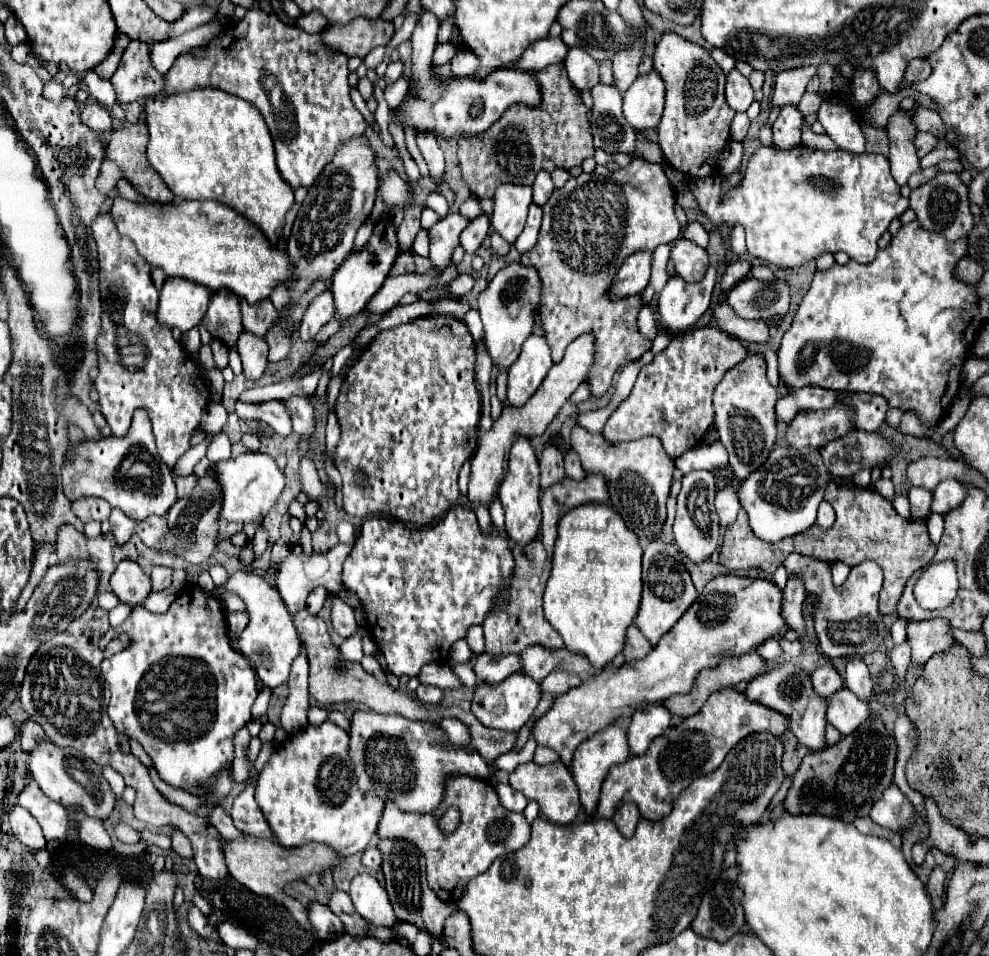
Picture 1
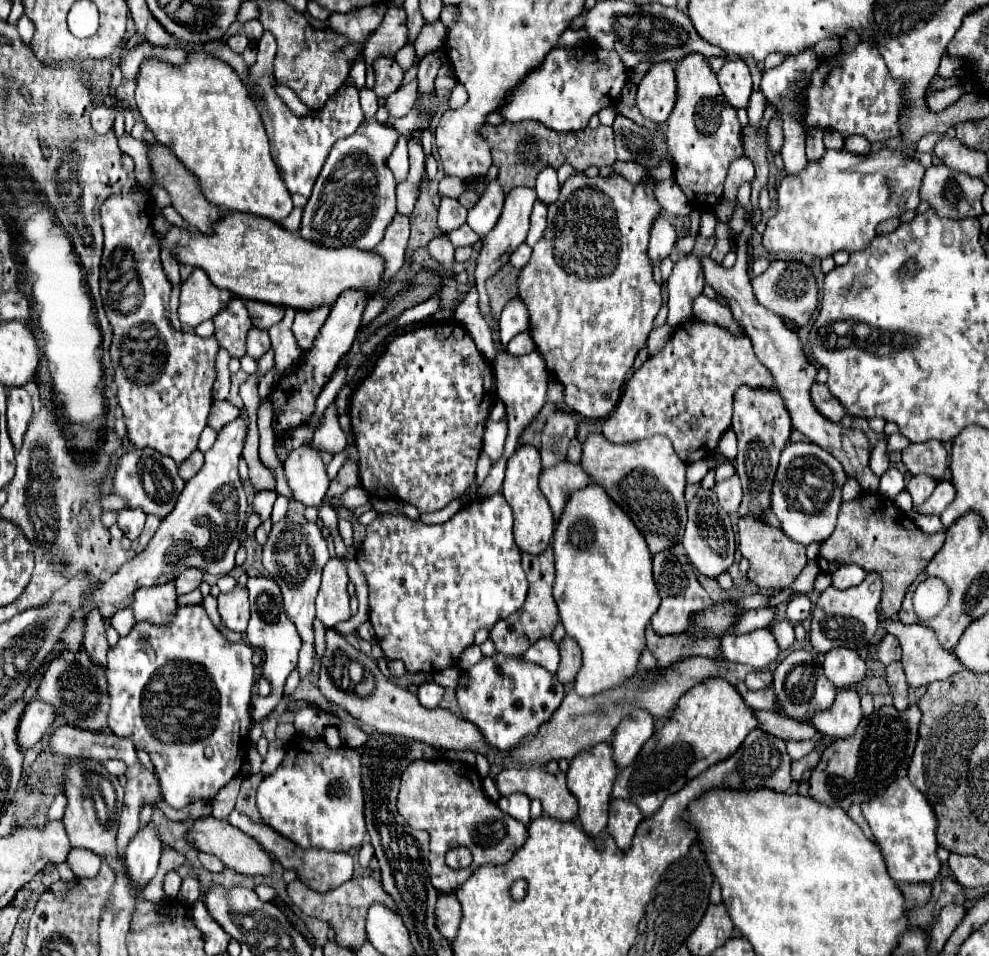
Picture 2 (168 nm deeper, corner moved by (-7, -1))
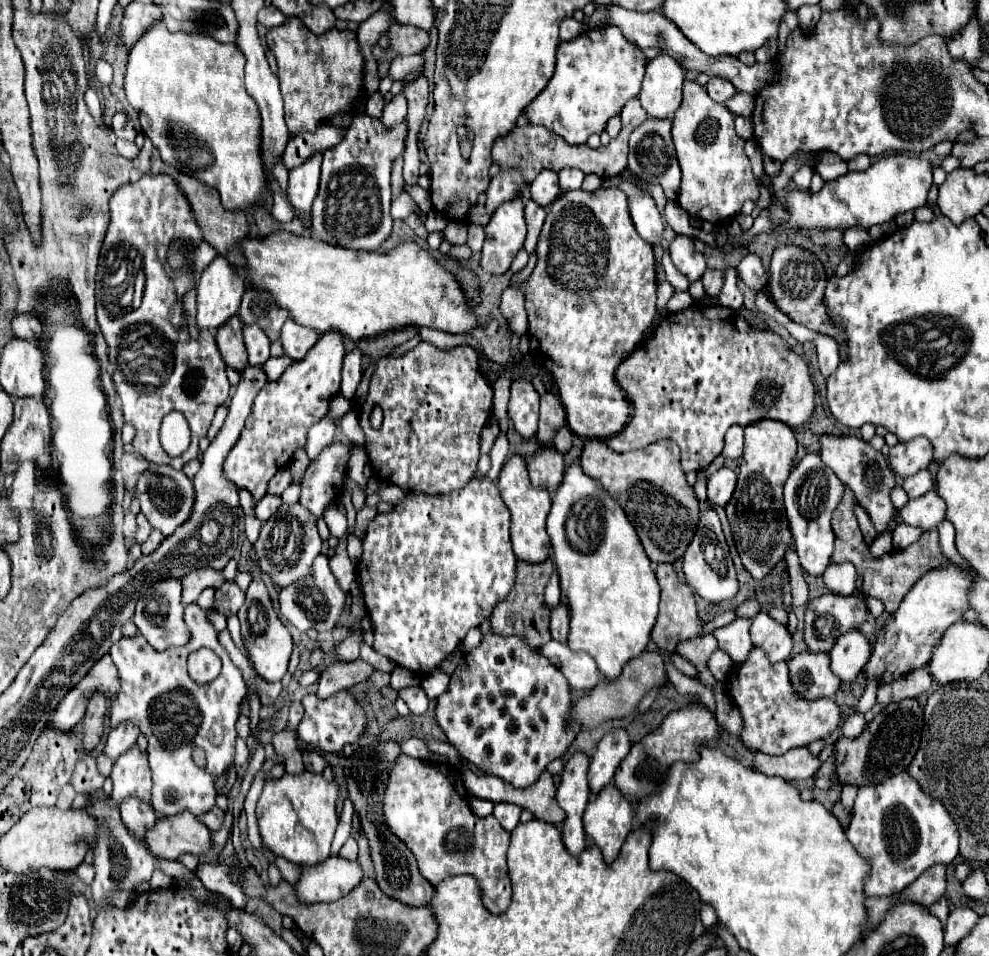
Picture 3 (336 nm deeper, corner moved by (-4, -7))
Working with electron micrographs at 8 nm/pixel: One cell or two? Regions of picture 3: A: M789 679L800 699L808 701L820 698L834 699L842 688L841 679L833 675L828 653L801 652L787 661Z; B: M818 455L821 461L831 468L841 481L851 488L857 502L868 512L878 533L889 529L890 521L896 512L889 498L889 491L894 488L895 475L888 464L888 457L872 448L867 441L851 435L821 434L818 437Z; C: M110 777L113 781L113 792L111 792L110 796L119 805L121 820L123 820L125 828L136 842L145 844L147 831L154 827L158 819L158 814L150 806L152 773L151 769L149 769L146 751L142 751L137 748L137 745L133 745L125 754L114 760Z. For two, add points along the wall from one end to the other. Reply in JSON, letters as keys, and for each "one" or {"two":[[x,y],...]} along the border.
{"A":"one","B":"one","C":{"two":[[119,805],[127,798],[138,798],[149,805]]}}

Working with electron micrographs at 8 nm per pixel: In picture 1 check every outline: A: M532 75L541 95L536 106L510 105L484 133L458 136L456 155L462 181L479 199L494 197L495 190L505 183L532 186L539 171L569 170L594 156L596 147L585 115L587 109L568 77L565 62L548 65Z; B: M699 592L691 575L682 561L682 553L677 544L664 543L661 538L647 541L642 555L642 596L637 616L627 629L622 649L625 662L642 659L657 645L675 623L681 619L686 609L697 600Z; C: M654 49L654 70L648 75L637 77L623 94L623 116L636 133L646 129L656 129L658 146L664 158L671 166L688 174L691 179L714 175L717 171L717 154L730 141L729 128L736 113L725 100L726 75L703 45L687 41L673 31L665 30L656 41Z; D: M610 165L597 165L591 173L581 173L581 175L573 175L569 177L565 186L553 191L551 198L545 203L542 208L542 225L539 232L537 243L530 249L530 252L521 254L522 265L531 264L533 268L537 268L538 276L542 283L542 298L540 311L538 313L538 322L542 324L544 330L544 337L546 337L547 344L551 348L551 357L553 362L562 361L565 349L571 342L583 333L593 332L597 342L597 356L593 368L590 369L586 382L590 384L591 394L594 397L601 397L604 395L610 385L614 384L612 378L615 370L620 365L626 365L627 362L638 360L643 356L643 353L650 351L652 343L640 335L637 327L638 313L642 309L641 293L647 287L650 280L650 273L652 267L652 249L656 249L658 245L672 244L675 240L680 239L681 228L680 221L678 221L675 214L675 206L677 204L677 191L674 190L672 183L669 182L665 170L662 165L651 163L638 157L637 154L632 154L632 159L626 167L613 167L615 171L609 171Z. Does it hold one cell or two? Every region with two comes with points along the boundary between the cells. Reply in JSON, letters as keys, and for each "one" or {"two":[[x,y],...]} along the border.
{"A":"one","B":{"two":[[632,624],[642,634],[652,645]]},"C":{"two":[[654,69],[660,76],[665,90],[662,115],[656,128]]},"D":{"two":[[651,250],[633,252],[618,267],[606,290],[606,297],[612,301],[640,294]]}}

